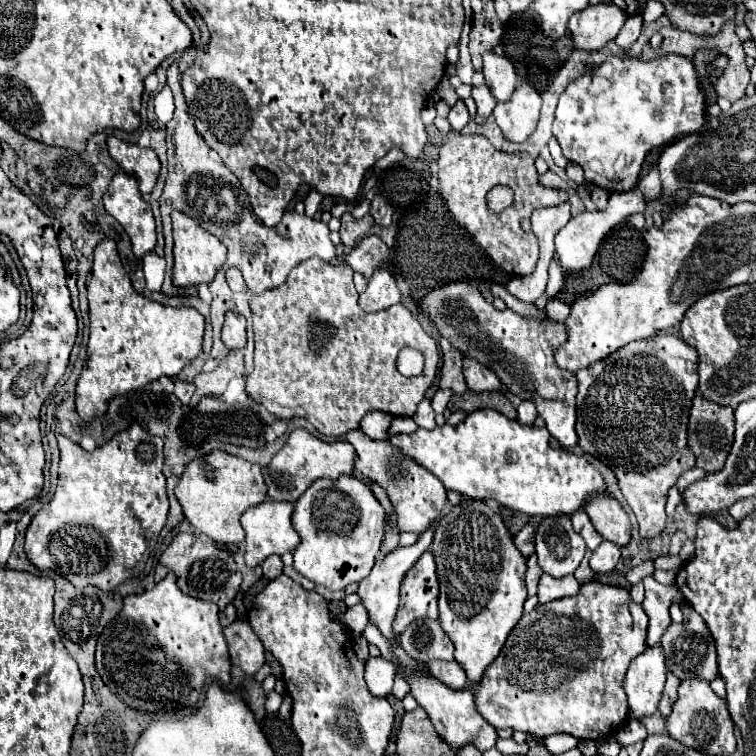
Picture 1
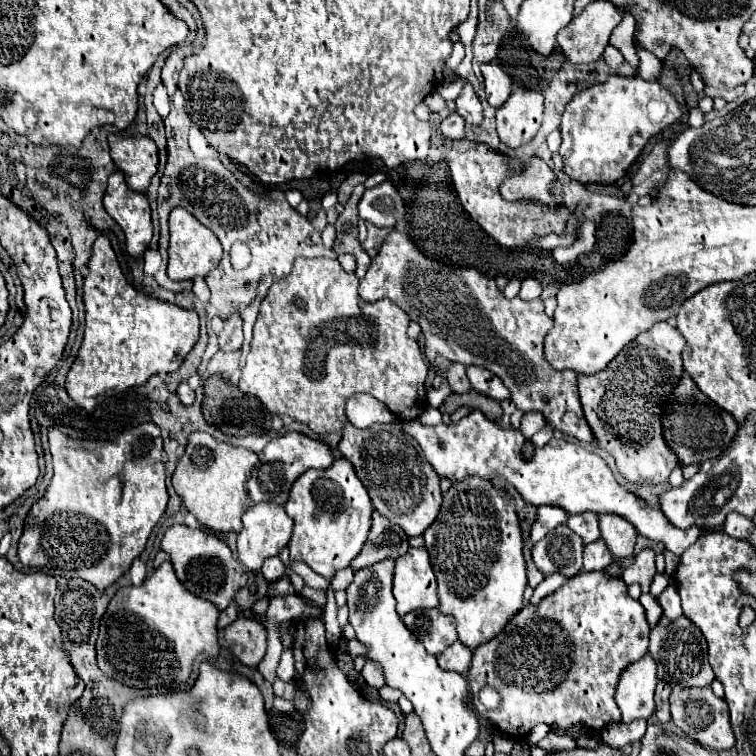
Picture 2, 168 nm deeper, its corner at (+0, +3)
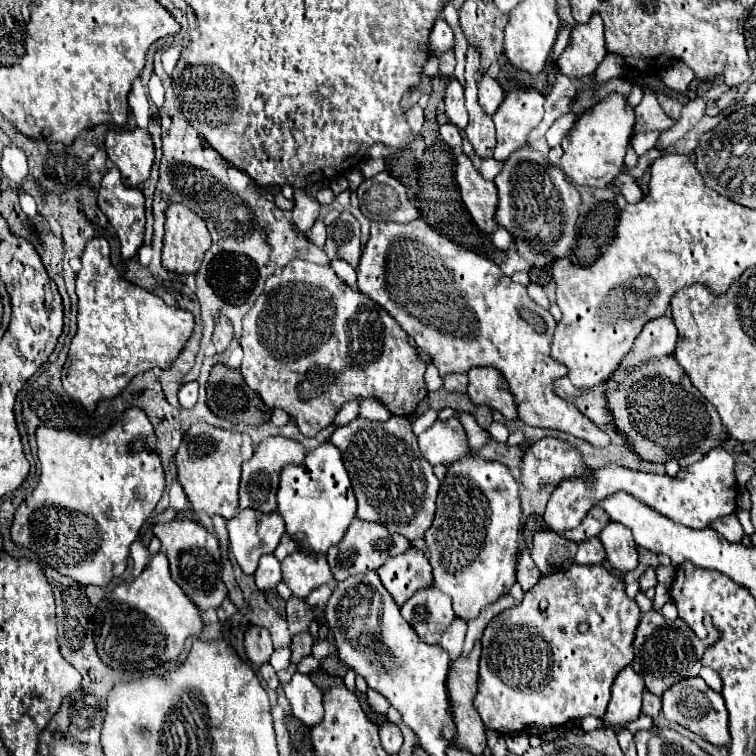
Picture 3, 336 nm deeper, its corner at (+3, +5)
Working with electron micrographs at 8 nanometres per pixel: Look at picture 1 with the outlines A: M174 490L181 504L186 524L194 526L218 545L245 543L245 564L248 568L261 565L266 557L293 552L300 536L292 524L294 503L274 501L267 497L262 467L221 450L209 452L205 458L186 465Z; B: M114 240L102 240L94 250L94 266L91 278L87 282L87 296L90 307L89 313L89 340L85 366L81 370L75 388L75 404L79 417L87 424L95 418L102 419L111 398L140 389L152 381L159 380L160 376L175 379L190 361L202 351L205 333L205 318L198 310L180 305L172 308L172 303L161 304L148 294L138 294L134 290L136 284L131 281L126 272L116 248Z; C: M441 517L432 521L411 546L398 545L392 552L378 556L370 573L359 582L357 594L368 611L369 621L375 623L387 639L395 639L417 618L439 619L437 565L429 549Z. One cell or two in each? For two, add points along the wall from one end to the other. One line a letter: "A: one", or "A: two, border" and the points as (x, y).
A: two, border (266, 496), (261, 502), (248, 507), (240, 516), (245, 542)
B: one
C: two, border (428, 551), (420, 555), (400, 582), (398, 603), (392, 620), (392, 631), (395, 636)

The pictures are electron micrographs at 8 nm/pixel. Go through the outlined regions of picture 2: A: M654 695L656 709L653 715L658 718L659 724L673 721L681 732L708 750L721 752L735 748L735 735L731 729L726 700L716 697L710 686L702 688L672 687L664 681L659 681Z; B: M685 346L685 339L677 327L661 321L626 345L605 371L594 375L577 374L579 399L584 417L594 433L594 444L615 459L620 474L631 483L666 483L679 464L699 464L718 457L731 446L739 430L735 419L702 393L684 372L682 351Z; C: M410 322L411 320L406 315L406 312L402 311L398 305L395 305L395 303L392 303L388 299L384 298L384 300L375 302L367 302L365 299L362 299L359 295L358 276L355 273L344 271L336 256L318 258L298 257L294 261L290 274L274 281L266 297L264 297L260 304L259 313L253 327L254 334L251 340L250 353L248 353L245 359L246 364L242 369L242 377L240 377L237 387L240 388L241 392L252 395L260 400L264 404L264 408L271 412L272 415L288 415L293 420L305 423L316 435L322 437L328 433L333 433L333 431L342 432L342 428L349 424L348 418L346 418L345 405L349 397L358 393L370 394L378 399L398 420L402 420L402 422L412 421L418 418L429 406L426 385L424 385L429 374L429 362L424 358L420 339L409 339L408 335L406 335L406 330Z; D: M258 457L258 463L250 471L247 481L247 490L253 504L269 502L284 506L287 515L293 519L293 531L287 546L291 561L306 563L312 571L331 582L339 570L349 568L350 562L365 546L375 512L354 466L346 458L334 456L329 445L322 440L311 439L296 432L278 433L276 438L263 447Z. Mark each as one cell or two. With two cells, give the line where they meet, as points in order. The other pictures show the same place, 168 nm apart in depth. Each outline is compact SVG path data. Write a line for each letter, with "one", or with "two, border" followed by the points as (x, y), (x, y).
A: two, border (672, 687), (668, 696), (668, 709), (671, 719)
B: two, border (683, 371), (668, 395), (660, 418), (662, 438), (679, 463)
C: one
D: two, border (338, 456), (326, 467), (306, 469), (292, 483), (284, 505)

